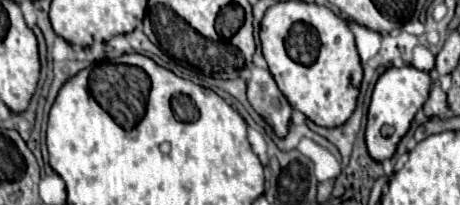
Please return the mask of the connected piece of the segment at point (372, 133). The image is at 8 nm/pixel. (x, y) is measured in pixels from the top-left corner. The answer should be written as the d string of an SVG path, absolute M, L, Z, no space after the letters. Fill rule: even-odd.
M390 67L386 73L380 75L380 79L374 87L374 93L372 93L365 128L366 147L374 161L382 163L386 159L392 159L392 155L398 149L400 139L408 133L414 115L428 99L430 85L432 85L430 75L424 71L418 71L414 67L400 67L400 69Z

